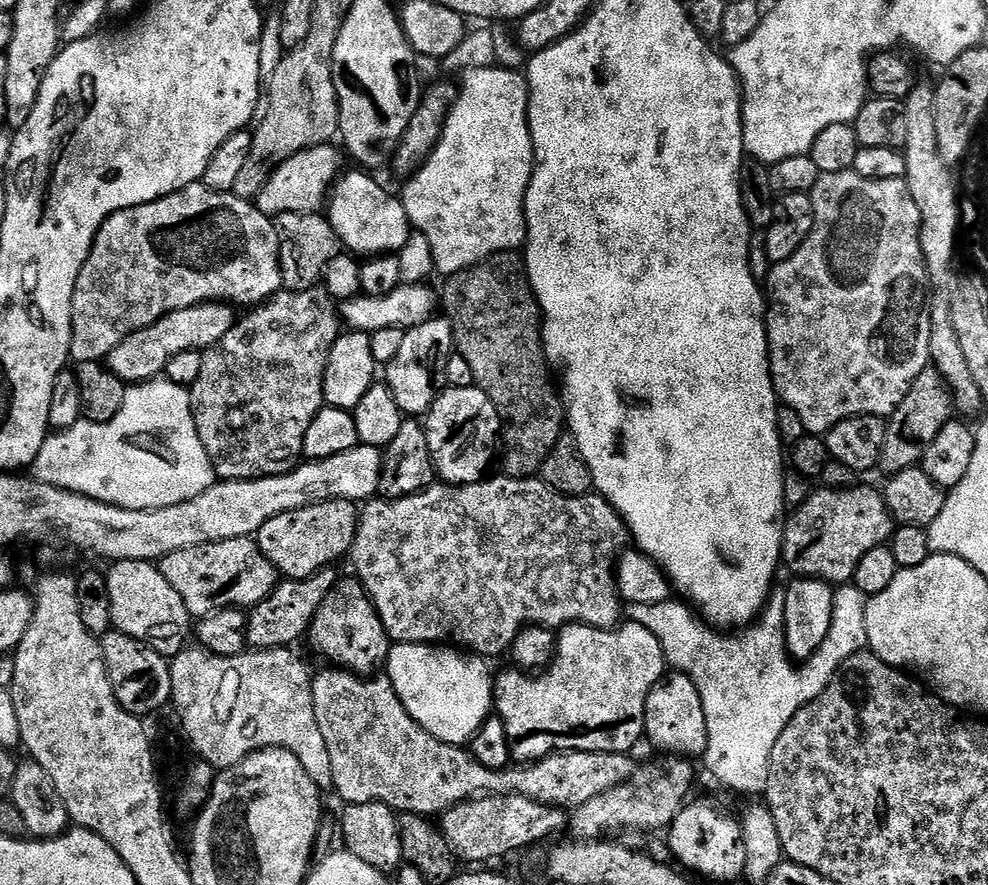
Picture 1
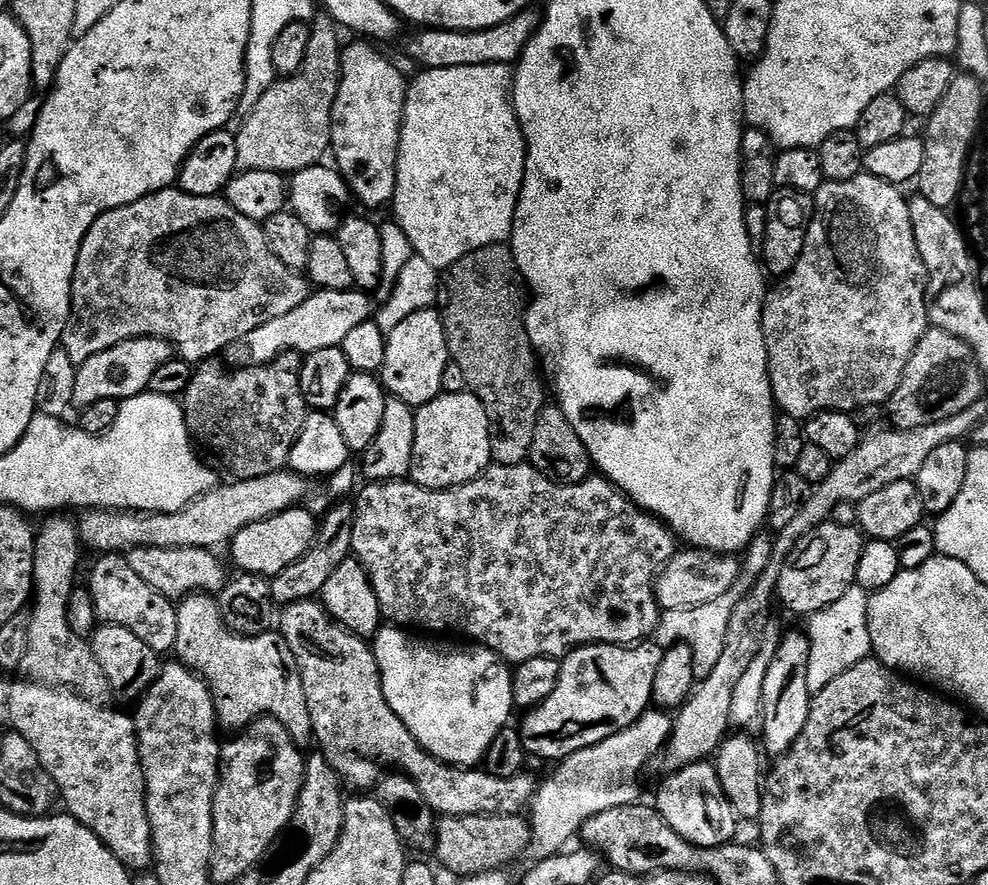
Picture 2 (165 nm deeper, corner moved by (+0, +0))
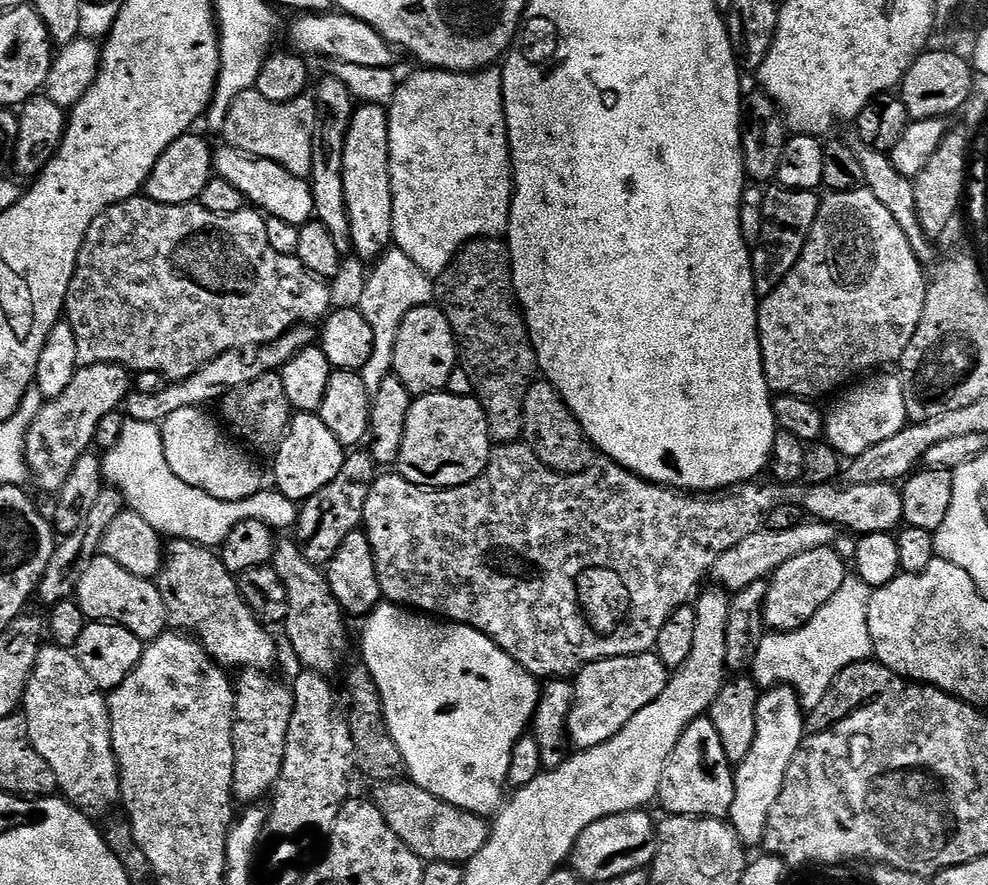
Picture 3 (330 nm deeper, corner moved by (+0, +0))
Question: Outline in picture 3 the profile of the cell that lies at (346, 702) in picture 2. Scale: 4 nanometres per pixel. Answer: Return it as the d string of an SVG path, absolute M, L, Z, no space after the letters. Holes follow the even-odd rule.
M292 538L275 541L270 566L286 586L288 613L282 631L288 635L293 654L304 663L301 665L307 671L325 674L338 671L348 652L348 628L344 625L346 613L338 598L334 598L327 575L306 558L304 549Z

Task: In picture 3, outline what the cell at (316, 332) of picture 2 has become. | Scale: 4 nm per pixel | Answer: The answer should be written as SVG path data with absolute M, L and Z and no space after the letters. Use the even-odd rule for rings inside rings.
M297 326L288 331L285 336L278 337L274 343L263 345L257 352L244 350L222 354L206 366L199 368L197 372L187 373L183 378L177 379L180 380L177 384L165 383L164 389L158 394L142 394L133 390L124 400L123 411L128 420L161 425L166 418L170 418L170 414L174 414L178 410L208 406L211 400L216 402L221 399L222 390L237 388L246 382L257 380L263 372L275 372L283 368L287 360L294 358L296 353L313 343L314 332L311 332L312 330L308 326Z

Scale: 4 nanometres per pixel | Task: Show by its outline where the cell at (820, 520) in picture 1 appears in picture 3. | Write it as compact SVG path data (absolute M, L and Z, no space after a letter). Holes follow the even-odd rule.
M833 547L806 550L798 558L790 558L777 572L773 572L767 581L768 589L764 599L764 623L774 632L793 632L802 627L830 598L838 591L838 586L850 575L846 561Z

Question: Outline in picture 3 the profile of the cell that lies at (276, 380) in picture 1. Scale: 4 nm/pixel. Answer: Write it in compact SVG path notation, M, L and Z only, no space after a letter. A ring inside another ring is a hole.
M279 371L263 372L257 380L246 382L237 388L227 389L226 395L219 401L218 407L221 412L219 415L225 421L228 419L236 427L235 435L249 449L257 448L258 451L268 452L268 454L275 453L279 448L294 415L290 398L286 398L286 386L282 386Z

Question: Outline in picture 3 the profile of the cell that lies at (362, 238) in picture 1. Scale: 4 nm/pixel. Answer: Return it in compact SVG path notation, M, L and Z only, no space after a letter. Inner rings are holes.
M220 146L214 152L214 172L243 194L245 201L265 217L282 218L282 222L301 226L315 217L312 185L305 177L290 174L269 160L258 160L236 148Z

